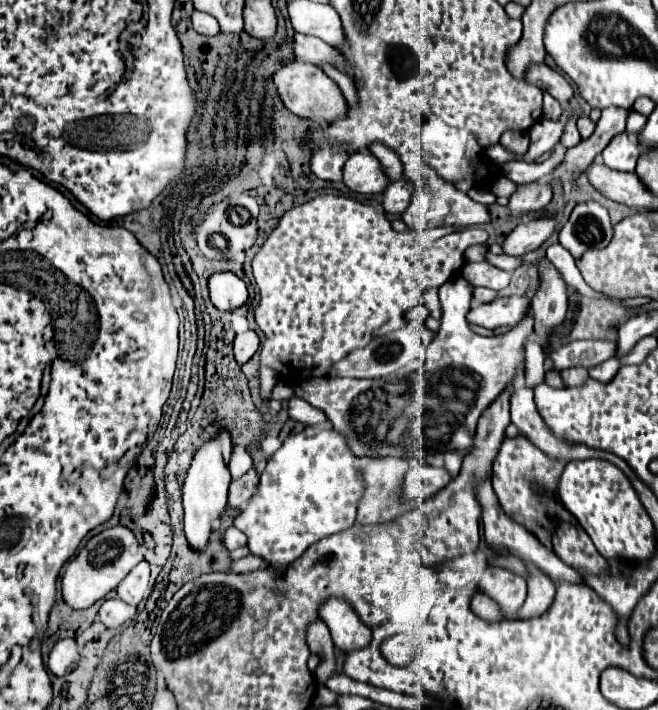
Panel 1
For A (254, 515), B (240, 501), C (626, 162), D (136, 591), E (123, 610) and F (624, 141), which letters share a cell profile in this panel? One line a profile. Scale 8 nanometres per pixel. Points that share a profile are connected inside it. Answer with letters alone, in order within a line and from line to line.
A
B
C F
D
E

